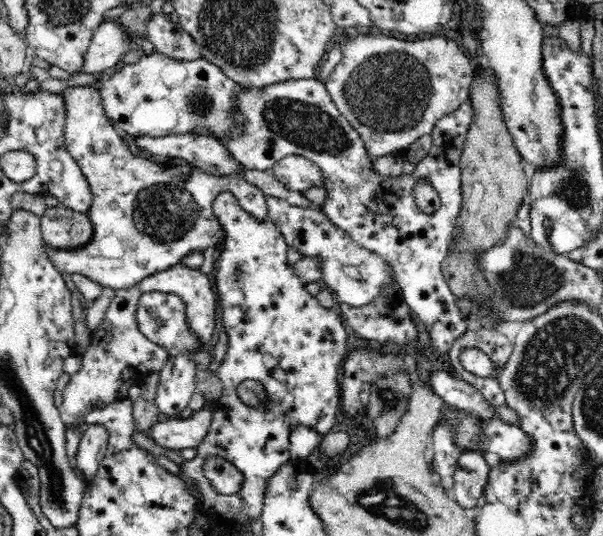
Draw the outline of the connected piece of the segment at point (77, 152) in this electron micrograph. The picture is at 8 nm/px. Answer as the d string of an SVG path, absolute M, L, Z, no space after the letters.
M96 86L66 88L61 93L61 98L65 101L65 147L79 164L91 188L90 214L94 224L94 238L78 251L58 251L45 244L48 258L61 274L80 273L104 288L114 290L132 288L132 285L138 284L144 277L180 264L180 259L192 252L204 252L208 247L223 247L227 243L226 229L213 212L213 203L220 193L232 193L244 208L245 214L257 222L268 219L266 195L256 185L250 184L246 178L204 174L204 171L189 166L188 162L182 166L170 166L170 202L160 200L158 186L168 182L168 172L164 172L158 163L132 154L128 144L116 133L114 125L106 117L101 92Z

